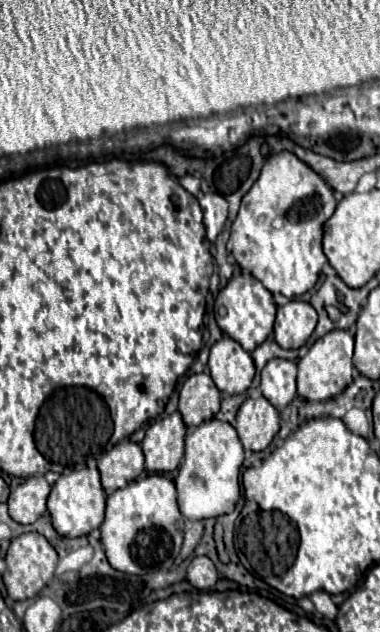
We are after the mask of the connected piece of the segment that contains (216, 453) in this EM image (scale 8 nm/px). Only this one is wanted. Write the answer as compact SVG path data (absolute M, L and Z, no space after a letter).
M210 420L192 428L186 436L184 462L180 464L176 476L178 506L184 518L202 520L220 516L234 510L234 504L240 498L240 466L244 462L244 450L238 438L238 432L228 422Z

